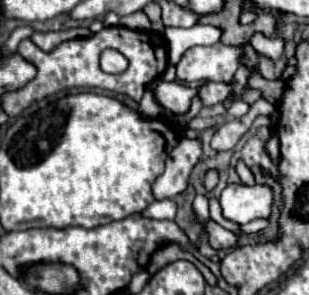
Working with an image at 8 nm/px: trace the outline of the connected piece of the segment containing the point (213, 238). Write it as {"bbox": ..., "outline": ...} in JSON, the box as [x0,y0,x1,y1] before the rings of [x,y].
{"bbox":[202,219,238,251],"outline":[[[208,219],[208,221],[202,225],[202,229],[204,229],[204,233],[208,235],[210,247],[216,249],[216,251],[220,251],[220,249],[230,249],[230,247],[234,249],[234,247],[238,245],[238,237],[236,237],[232,231],[220,227],[220,225],[218,225],[216,221],[212,221],[212,219]]]}

